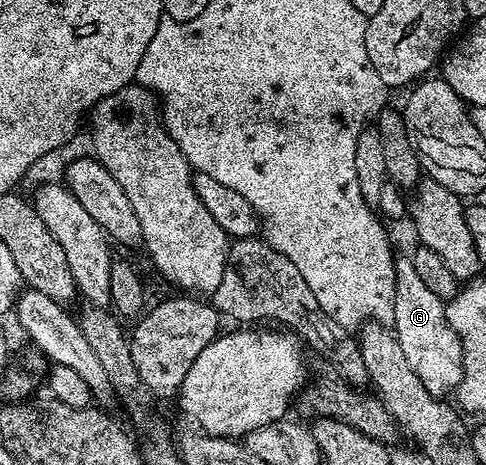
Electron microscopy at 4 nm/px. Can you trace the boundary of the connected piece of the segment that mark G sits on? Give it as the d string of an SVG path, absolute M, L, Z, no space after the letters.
M398 256L395 260L395 283L394 283L394 317L391 320L393 332L398 343L401 345L406 361L413 367L413 371L420 377L422 384L434 396L444 398L451 391L454 392L463 376L463 350L456 331L448 325L444 309L446 304L439 296L427 289L415 271L413 260L410 256Z

